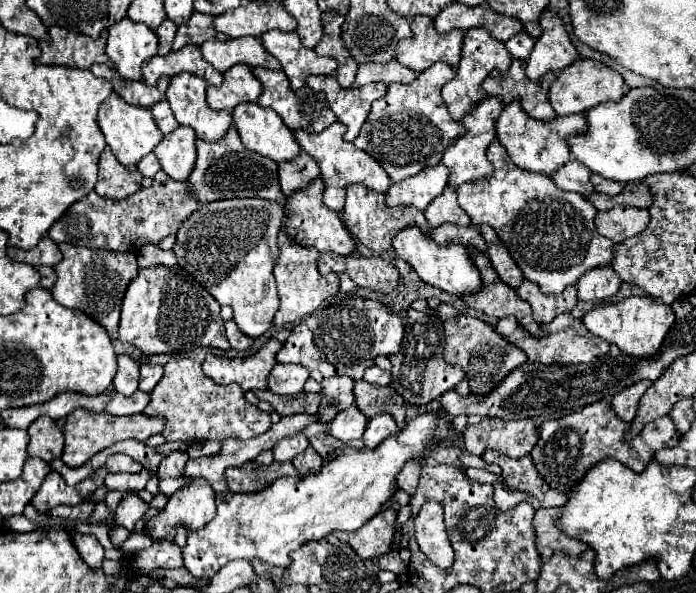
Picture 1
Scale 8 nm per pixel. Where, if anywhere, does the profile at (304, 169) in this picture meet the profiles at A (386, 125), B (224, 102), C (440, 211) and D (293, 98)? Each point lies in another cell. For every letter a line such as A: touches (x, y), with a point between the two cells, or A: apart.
A: apart
B: apart
C: apart
D: apart

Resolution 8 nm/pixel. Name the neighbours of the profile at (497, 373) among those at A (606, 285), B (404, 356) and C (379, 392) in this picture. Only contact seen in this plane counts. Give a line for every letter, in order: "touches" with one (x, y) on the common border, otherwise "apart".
A: apart
B: touches (444, 358)
C: apart

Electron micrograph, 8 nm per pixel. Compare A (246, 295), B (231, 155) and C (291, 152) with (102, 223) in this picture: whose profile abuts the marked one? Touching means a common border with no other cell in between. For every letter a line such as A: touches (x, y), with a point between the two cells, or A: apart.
A: touches (188, 218)
B: touches (191, 193)
C: apart

